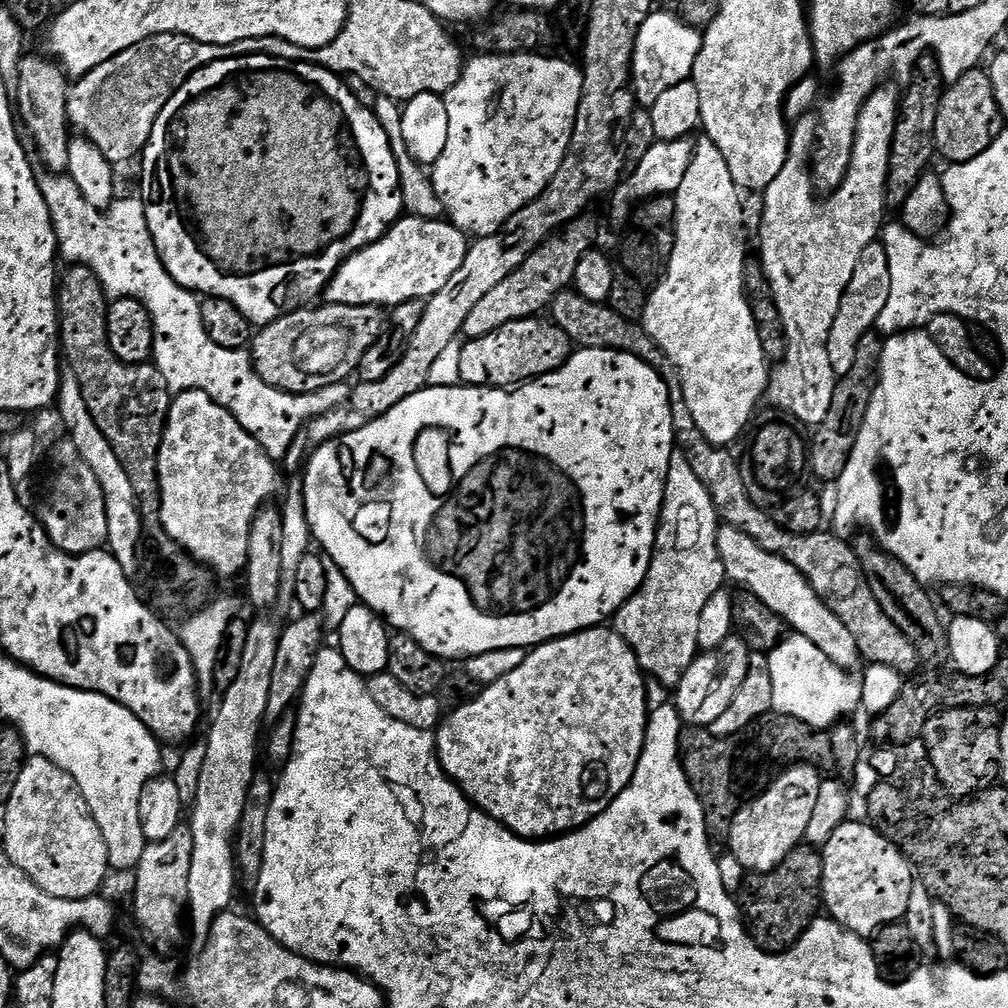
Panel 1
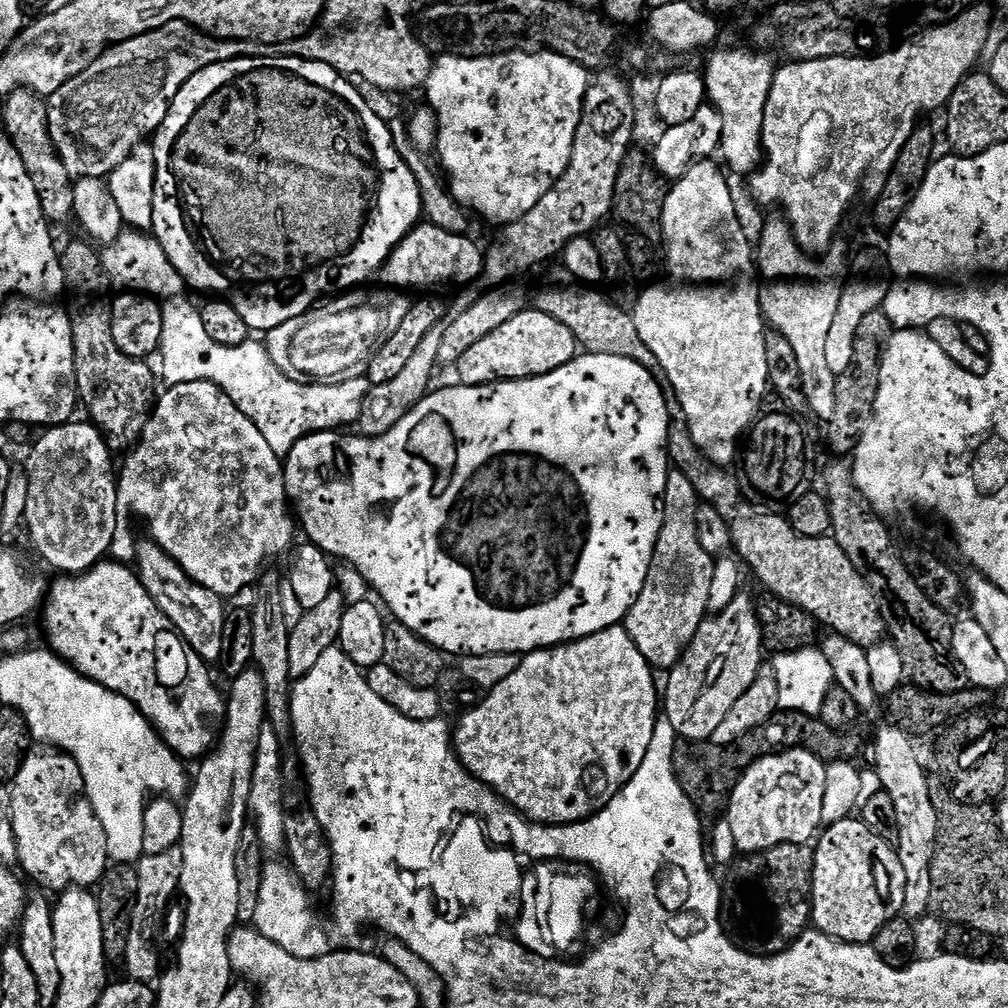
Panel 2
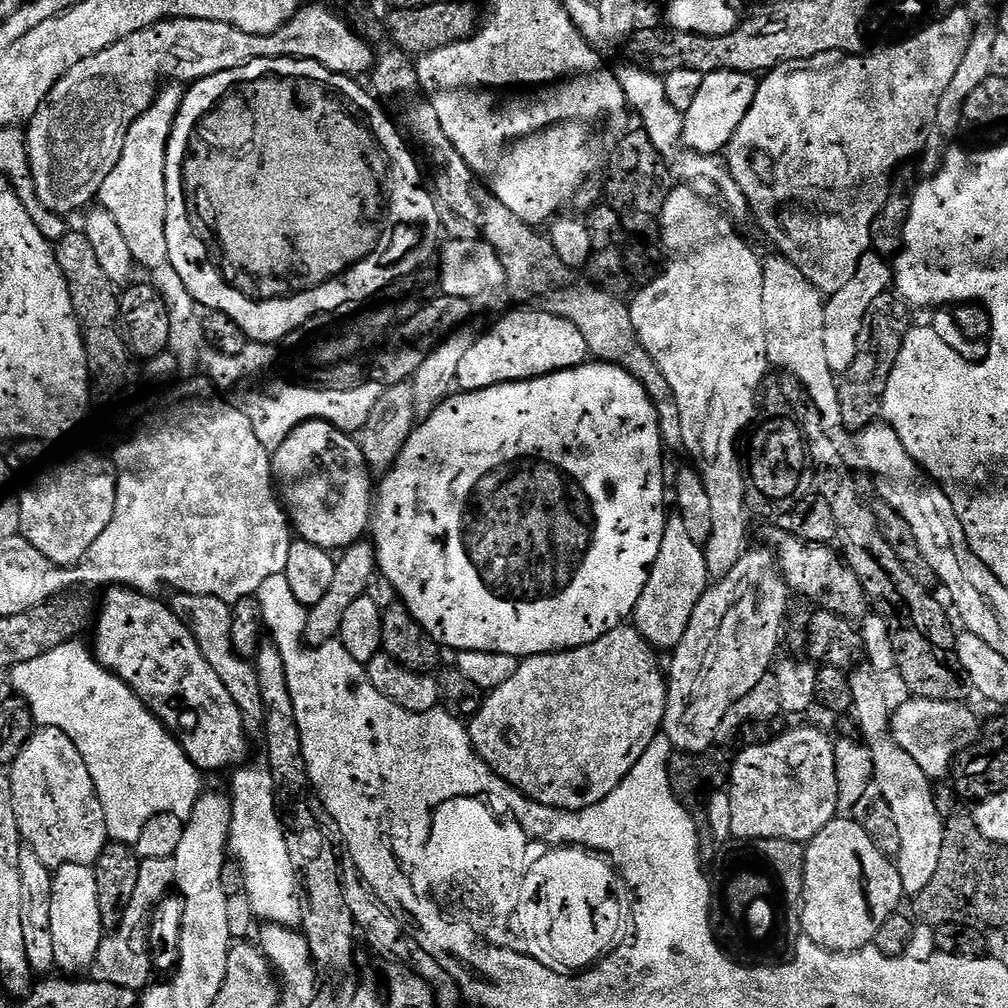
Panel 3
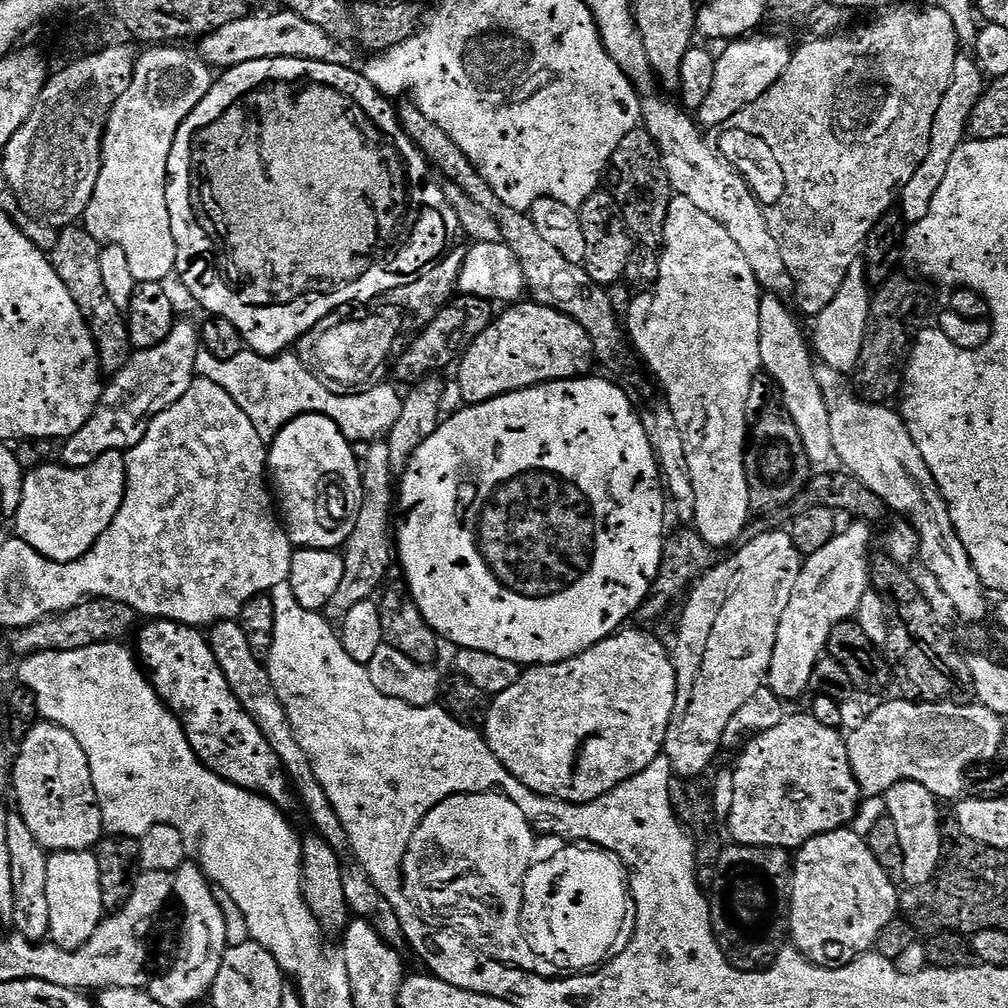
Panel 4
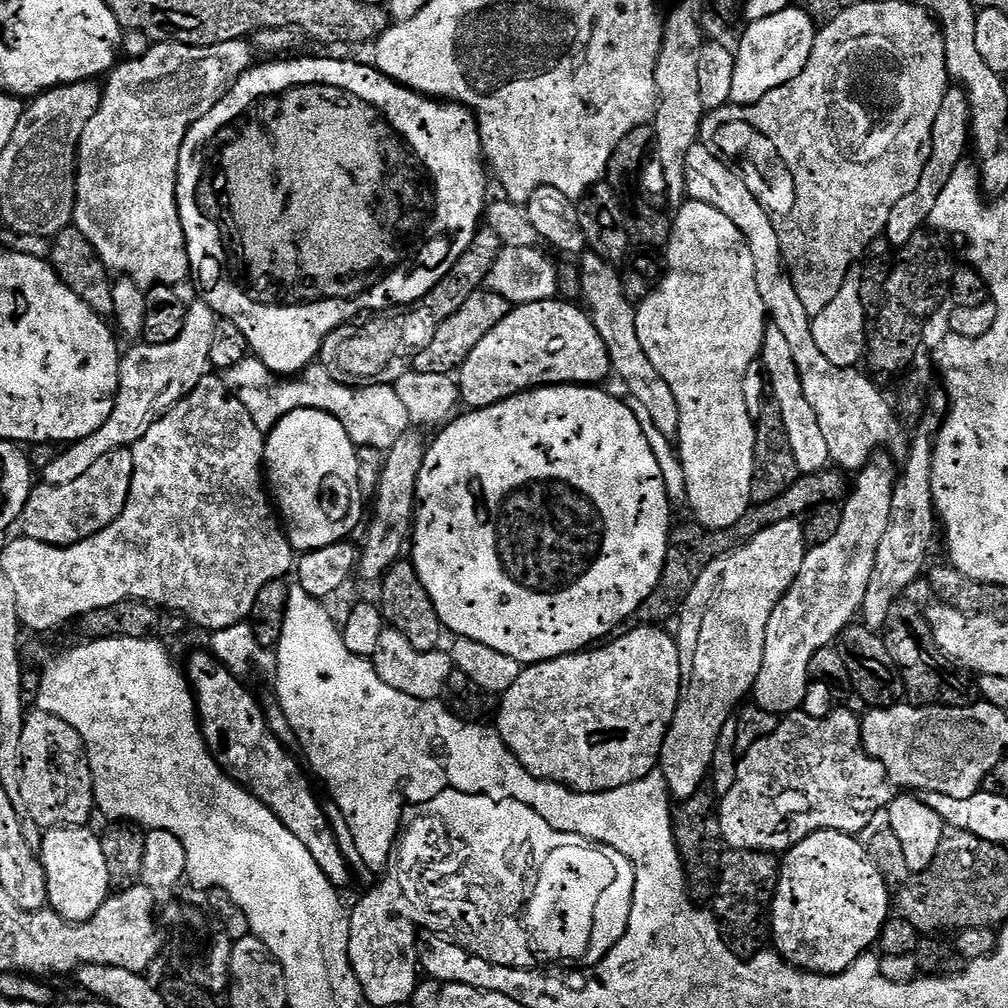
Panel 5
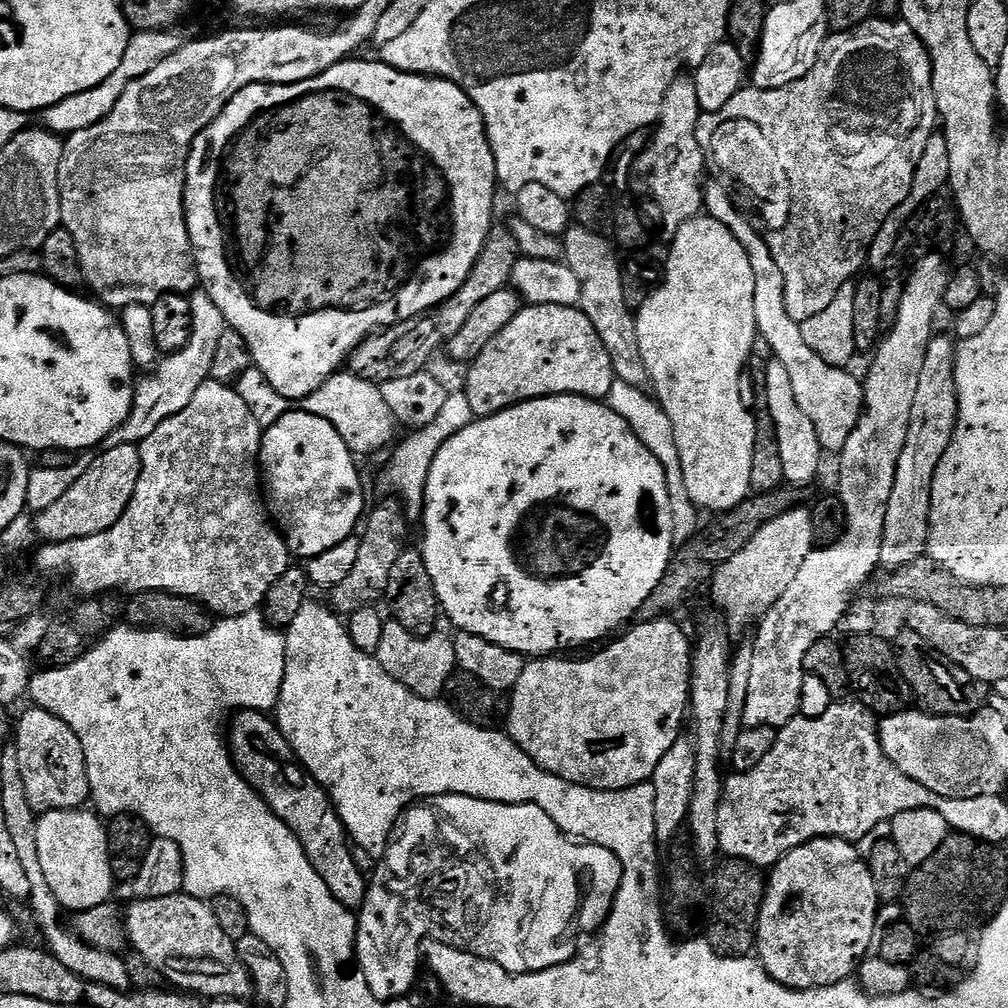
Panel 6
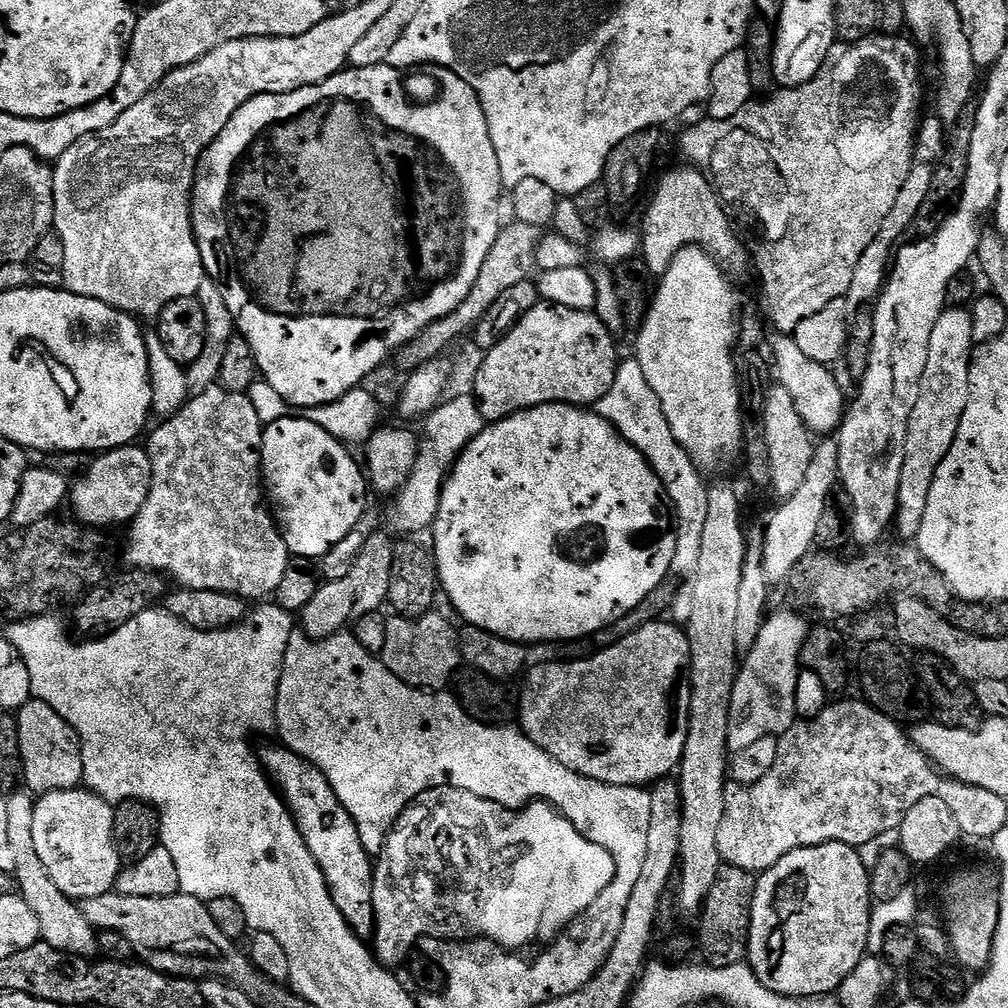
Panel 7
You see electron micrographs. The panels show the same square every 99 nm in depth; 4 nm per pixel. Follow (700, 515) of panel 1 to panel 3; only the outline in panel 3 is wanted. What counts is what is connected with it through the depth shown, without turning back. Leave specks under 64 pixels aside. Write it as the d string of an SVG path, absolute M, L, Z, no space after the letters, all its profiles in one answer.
M679 514L669 515L664 521L662 546L658 550L658 558L654 558L654 566L636 603L634 626L653 649L675 650L690 626L694 608L698 606L698 602L709 587L710 577L704 548L690 539L690 534Z

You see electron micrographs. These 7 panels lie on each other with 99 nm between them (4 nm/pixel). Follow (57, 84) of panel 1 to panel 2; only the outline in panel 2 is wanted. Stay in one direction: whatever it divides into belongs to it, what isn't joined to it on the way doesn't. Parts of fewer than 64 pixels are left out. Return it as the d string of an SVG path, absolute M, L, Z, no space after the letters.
M27 90L11 93L5 100L8 101L4 104L3 131L8 133L14 150L18 150L18 154L34 182L34 190L38 190L38 198L42 202L44 216L53 225L60 224L64 219L72 216L74 180L68 175L66 166L62 166L62 158L56 153L56 147L50 138L47 103L36 93Z

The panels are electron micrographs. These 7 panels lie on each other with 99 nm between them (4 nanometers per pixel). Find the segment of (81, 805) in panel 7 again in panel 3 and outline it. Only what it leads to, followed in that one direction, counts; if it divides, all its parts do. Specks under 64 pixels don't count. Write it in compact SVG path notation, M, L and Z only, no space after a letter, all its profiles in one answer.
M67 864L55 869L50 902L50 934L54 938L56 968L64 974L84 974L96 960L98 946L106 935L98 914L96 873L89 866Z

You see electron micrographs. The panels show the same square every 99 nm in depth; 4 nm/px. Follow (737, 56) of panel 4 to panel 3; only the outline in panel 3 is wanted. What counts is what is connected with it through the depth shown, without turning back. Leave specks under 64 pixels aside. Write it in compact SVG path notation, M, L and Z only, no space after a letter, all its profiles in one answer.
M716 72L704 76L702 86L698 86L698 95L694 98L690 110L684 114L683 147L699 156L715 156L728 147L734 130L746 118L750 106L756 97L757 81L747 72Z

